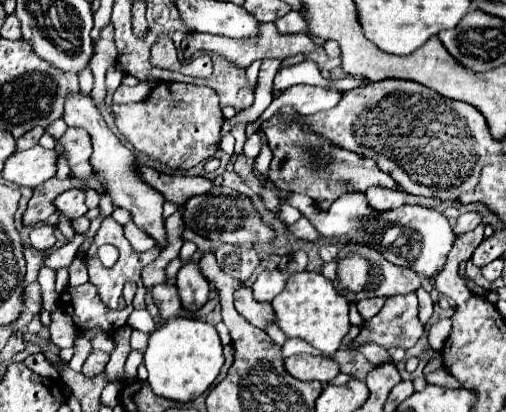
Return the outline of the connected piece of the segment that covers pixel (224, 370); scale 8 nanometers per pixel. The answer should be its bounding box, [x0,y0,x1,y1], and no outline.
[208,345,234,394]

